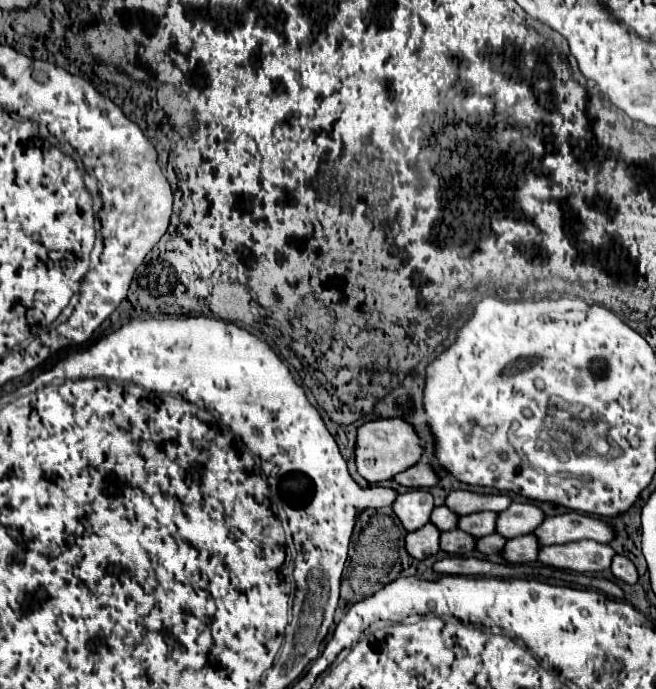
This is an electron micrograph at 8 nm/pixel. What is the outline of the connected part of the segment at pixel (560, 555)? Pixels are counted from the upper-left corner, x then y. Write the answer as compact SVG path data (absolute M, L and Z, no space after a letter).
M576 541L564 545L548 545L540 549L538 561L556 569L572 569L578 573L594 573L610 567L616 551L596 541Z

